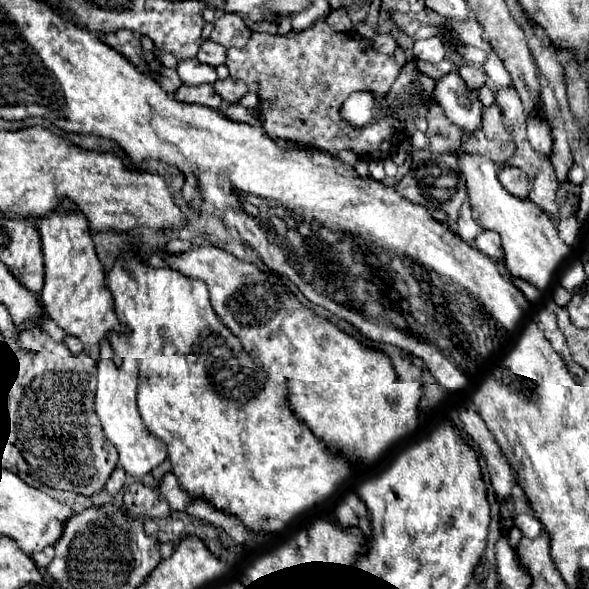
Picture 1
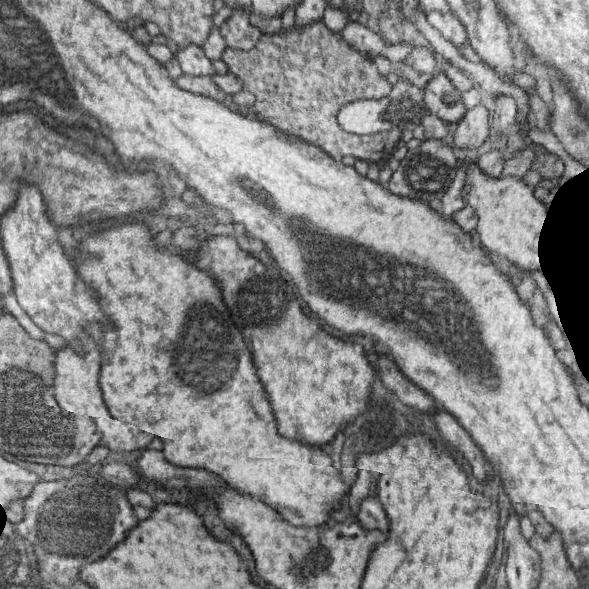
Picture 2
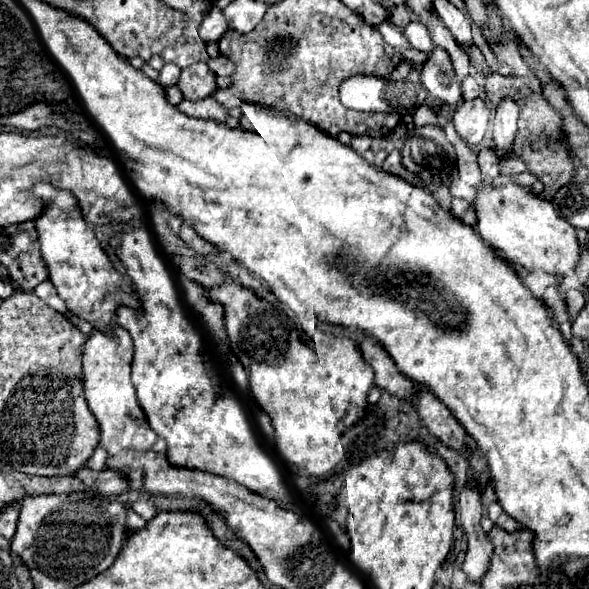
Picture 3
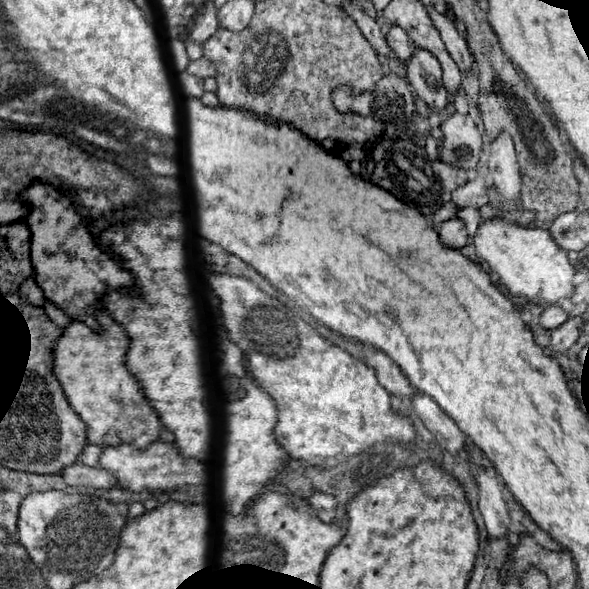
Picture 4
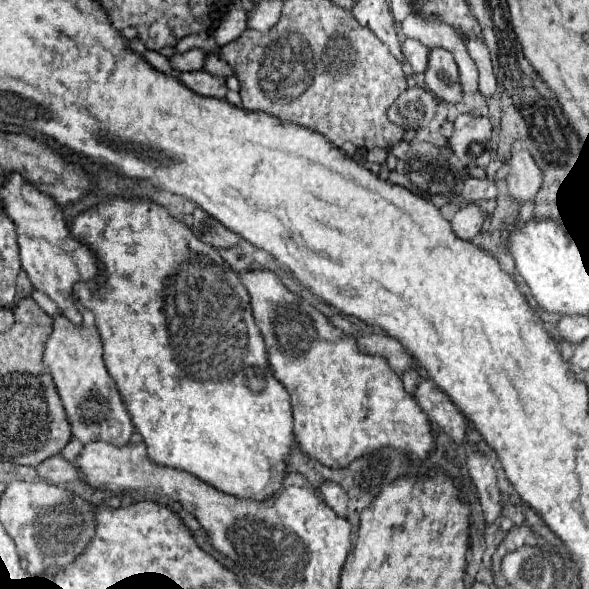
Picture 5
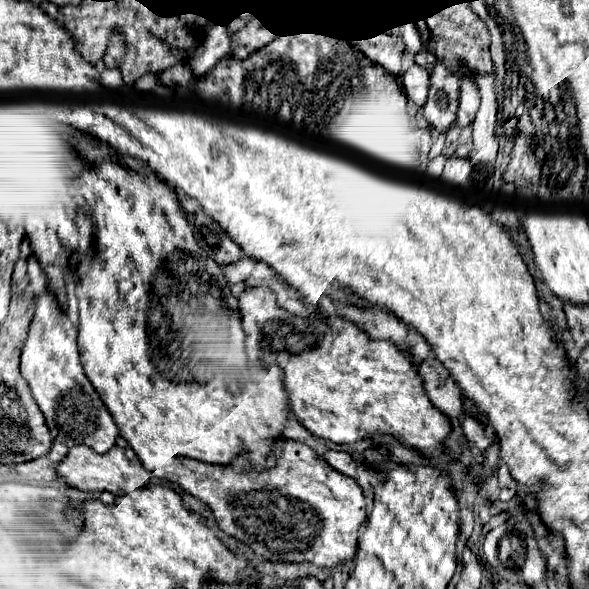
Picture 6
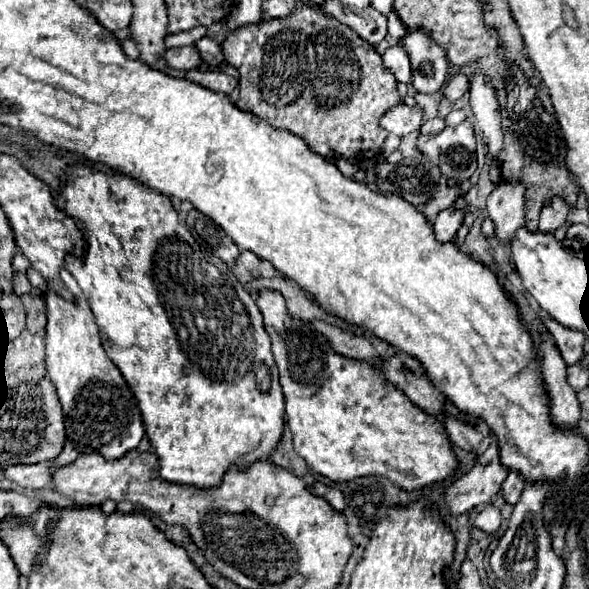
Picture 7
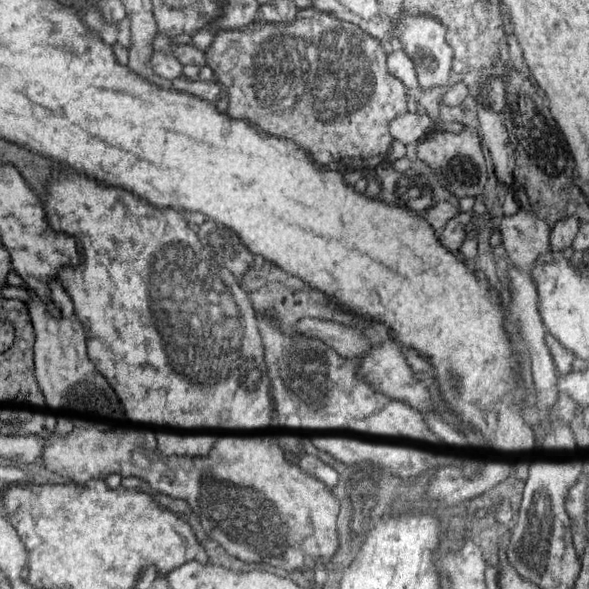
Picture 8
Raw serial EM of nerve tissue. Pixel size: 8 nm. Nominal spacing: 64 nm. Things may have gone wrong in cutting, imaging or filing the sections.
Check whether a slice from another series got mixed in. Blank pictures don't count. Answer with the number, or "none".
none

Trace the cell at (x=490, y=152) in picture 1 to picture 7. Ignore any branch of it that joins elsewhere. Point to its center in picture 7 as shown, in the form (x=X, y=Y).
(x=452, y=149)

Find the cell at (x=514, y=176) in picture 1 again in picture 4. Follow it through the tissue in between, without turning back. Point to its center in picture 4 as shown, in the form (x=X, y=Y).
(x=476, y=194)

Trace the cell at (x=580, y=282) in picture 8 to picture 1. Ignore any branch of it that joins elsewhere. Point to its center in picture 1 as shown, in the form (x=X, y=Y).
(x=534, y=253)

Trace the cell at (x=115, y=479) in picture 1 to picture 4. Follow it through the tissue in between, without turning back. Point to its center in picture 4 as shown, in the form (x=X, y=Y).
(x=92, y=454)

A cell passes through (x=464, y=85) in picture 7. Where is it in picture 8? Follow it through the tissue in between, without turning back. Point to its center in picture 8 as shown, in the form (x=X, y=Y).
(x=456, y=96)

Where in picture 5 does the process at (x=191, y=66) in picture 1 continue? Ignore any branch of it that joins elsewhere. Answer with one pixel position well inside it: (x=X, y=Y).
(x=193, y=60)

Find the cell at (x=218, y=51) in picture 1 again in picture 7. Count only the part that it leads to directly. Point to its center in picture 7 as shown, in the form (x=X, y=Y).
(x=249, y=9)

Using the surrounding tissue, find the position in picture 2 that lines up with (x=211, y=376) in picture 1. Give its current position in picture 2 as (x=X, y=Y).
(x=184, y=365)

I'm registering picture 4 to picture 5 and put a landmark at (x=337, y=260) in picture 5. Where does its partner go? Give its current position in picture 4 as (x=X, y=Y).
(x=322, y=271)

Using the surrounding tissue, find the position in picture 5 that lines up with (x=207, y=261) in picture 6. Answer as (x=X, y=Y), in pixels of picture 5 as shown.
(x=211, y=252)

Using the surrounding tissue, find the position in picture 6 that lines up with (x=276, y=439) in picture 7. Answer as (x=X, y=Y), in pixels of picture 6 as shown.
(x=272, y=410)

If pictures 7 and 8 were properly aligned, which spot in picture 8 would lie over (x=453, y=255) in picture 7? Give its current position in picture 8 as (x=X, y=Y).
(x=463, y=266)

